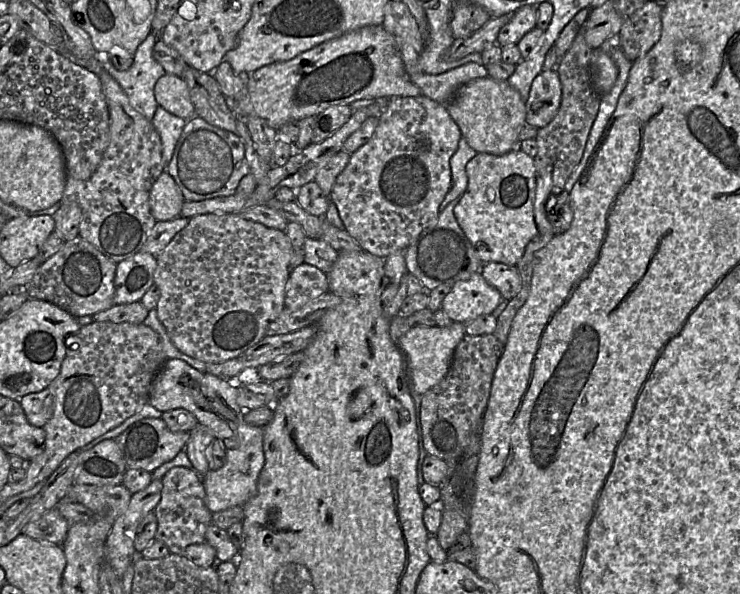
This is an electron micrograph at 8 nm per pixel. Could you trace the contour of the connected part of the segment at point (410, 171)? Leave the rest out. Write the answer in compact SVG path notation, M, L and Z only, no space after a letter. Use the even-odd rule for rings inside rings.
M423 95L387 100L386 110L378 119L370 140L351 154L347 166L337 176L330 202L337 208L344 230L361 249L386 259L391 254L405 251L423 230L437 221L439 206L451 187L450 159L462 135L446 106Z

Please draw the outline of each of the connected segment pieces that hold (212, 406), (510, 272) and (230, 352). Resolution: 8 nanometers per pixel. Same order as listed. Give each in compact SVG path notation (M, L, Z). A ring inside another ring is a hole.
M171 358L165 362L163 367L160 369L160 371L157 373L157 375L153 379L151 387L150 387L150 391L149 391L148 404L152 405L154 408L158 409L161 412L167 412L167 411L177 409L177 408L185 409L191 412L196 417L198 421L198 425L203 425L206 428L208 428L213 434L215 439L221 440L223 442L225 446L225 454L226 454L225 464L217 470L208 471L203 476L203 484L204 484L204 488L206 492L205 503L212 513L220 512L220 511L223 511L223 510L226 510L228 508L232 508L235 506L243 506L252 496L254 496L254 494L257 491L257 482L258 482L260 472L263 469L263 466L265 464L265 457L264 457L264 451L263 451L264 427L251 426L245 422L244 420L245 411L238 405L237 395L238 395L238 388L237 388L236 381L228 381L226 379L219 378L209 373L199 372L198 370L191 367L189 364L187 364L183 360L180 360L177 358Z
M490 262L482 265L480 274L506 301L514 298L521 290L521 277L516 266Z
M239 213L201 214L188 219L187 225L179 231L156 257L154 285L160 290L160 298L155 310L173 345L183 354L200 361L221 363L234 359L244 353L265 336L268 325L282 312L285 300L285 288L290 274L290 262L293 247L284 231L268 228L261 223L242 217Z

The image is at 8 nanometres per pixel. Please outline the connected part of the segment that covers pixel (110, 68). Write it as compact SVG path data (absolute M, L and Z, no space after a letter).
M154 33L149 34L147 38L139 45L135 55L133 56L133 65L126 71L117 70L109 60L107 54L97 54L96 58L94 57L88 59L78 59L70 52L59 54L62 54L72 63L85 68L97 76L99 76L102 71L106 70L122 87L128 96L132 107L141 113L148 121L151 121L158 107L154 96L154 87L159 78L166 75L163 67L153 57L153 49L157 40L158 39Z

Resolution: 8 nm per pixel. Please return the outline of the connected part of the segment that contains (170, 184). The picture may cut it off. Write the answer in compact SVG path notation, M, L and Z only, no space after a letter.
M164 171L153 183L149 203L156 221L169 221L181 216L184 198L167 171Z

